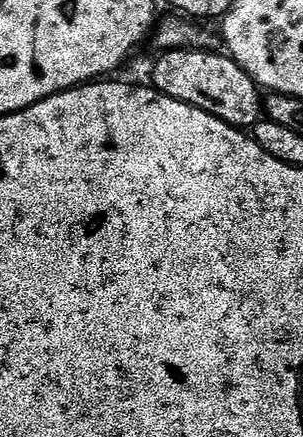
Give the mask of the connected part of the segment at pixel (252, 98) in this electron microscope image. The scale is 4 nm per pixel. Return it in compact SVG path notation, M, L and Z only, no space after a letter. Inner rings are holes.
M167 49L157 55L159 57L154 61L154 70L151 71L150 77L154 80L151 81L153 88L157 89L159 93L168 95L180 103L188 103L200 111L208 111L208 115L233 125L235 129L246 131L258 124L264 105L263 100L260 97L258 99L260 87L235 63L233 57L222 51L204 49Z

